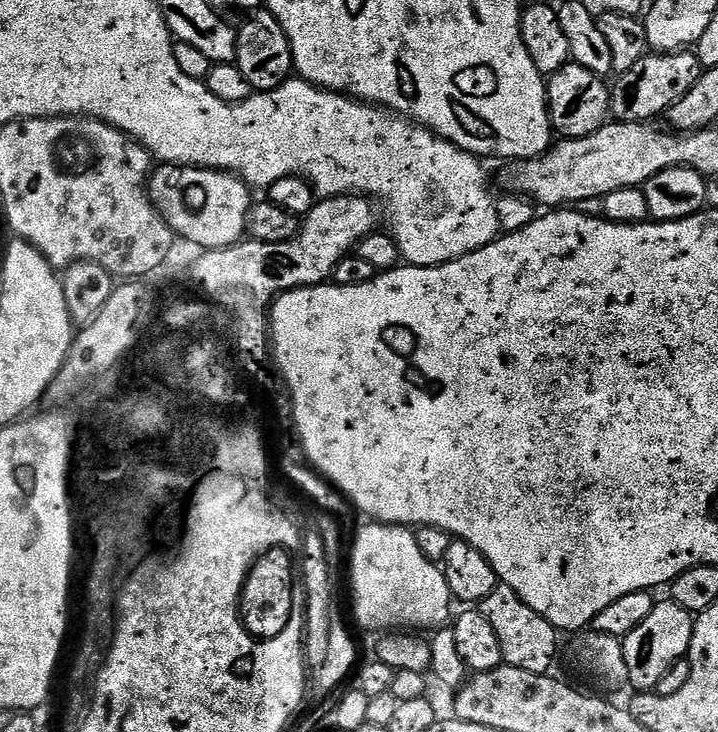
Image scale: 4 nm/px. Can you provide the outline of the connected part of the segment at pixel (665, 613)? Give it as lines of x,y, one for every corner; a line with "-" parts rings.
671,598
653,603
650,615
642,626
634,626
630,634
623,637
626,668
629,670
628,684
636,687
640,694
651,693
658,686
658,678
680,660
685,659
692,645
693,613
682,610

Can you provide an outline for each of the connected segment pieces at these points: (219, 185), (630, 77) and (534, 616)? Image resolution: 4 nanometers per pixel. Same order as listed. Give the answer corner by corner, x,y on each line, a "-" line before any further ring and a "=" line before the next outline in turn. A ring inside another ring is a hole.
160,166
151,173
150,184
152,180
152,192
150,188
150,199
156,208
164,216
164,221
171,226
173,233
177,237
185,236
192,244
197,244
197,249
207,250
209,248
228,248
230,245
237,243
245,235
248,226
248,212
254,203
253,193
250,191
247,184
240,179
239,176
234,176
230,172
217,172
214,168
194,168
191,166
=
692,50
644,55
630,66
630,70
615,77
616,85
611,85
608,98
611,119
621,124
642,124
655,121
655,116
663,117
674,102
683,98
690,86
698,82
701,71
696,53
=
497,583
496,589
478,605
478,611
490,622
502,642
504,664
518,670
530,670
530,674
548,674
556,660
556,636
558,630
542,614
538,614
515,592
509,584

